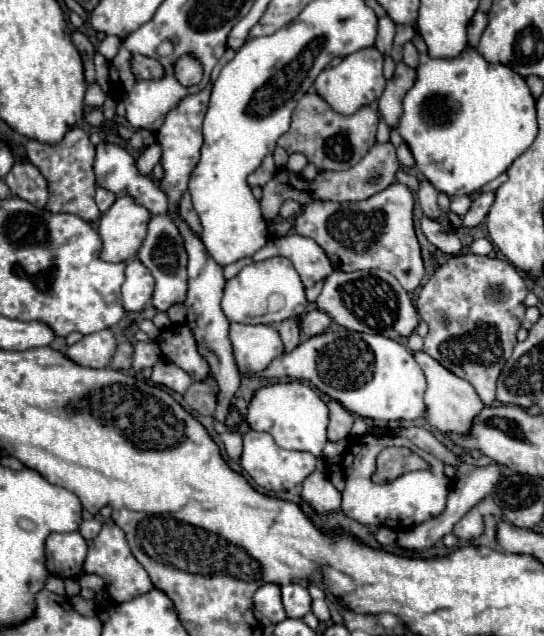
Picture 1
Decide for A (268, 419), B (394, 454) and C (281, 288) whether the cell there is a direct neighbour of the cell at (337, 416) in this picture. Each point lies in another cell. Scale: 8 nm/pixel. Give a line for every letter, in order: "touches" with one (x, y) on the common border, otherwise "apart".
A: touches (328, 421)
B: apart
C: apart

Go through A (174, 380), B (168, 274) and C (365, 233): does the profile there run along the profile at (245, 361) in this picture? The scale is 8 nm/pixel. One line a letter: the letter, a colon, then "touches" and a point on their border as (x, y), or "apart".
A: apart
B: apart
C: apart

